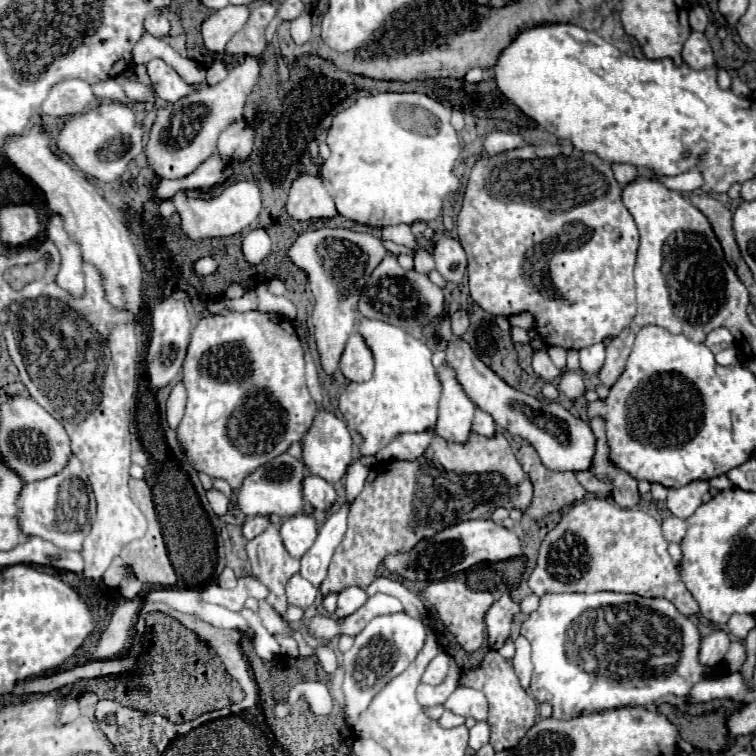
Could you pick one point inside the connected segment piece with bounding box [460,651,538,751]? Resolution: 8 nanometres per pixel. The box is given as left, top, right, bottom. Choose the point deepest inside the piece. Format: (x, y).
(513, 711)

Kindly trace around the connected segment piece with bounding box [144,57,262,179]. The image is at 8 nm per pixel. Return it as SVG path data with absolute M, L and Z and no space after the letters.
M248 57L236 65L228 77L216 85L192 91L184 99L160 105L156 111L150 139L146 143L146 161L158 179L182 179L188 177L200 163L204 163L216 151L216 139L224 127L242 119L244 103L260 77L260 59Z

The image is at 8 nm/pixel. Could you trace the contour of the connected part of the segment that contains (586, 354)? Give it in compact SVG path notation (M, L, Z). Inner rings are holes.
M596 343L592 347L580 349L580 367L588 375L598 375L602 365L604 365L604 343Z

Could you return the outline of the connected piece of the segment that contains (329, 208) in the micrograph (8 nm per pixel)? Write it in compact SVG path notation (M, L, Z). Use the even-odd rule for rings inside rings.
M300 175L290 189L288 197L288 215L298 221L310 219L332 219L338 215L332 197L322 185L320 177Z

